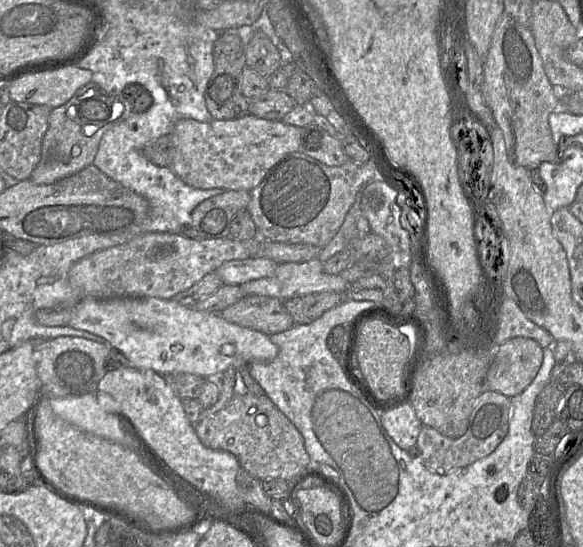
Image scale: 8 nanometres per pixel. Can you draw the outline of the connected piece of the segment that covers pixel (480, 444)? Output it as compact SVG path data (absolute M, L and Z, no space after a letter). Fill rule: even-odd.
M484 390L477 398L467 430L459 438L449 438L427 425L422 425L416 446L420 449L422 464L437 474L462 469L491 454L508 433L510 398L492 390Z

